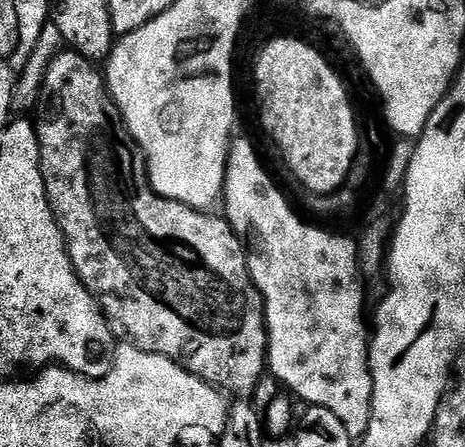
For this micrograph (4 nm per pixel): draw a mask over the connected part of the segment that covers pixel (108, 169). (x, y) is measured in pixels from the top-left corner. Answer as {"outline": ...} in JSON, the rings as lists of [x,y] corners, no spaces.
{"outline":[[[71,51],[57,53],[44,73],[44,82],[34,106],[36,138],[40,144],[42,183],[48,196],[48,206],[52,208],[52,214],[56,216],[56,225],[60,229],[61,237],[64,238],[64,247],[68,250],[72,269],[88,292],[92,294],[92,299],[96,302],[100,312],[103,313],[104,320],[113,330],[121,329],[128,336],[125,338],[135,345],[136,349],[168,357],[183,366],[188,373],[194,374],[218,391],[244,399],[253,393],[261,373],[262,375],[264,373],[267,364],[268,335],[263,308],[252,277],[249,275],[247,254],[245,249],[242,249],[241,238],[223,216],[191,208],[176,200],[166,200],[153,192],[151,185],[148,184],[146,171],[143,166],[138,164],[131,144],[122,133],[118,134],[114,125],[114,123],[116,124],[114,106],[108,95],[106,82],[97,70],[95,73],[92,69],[95,68],[80,53]]]}

